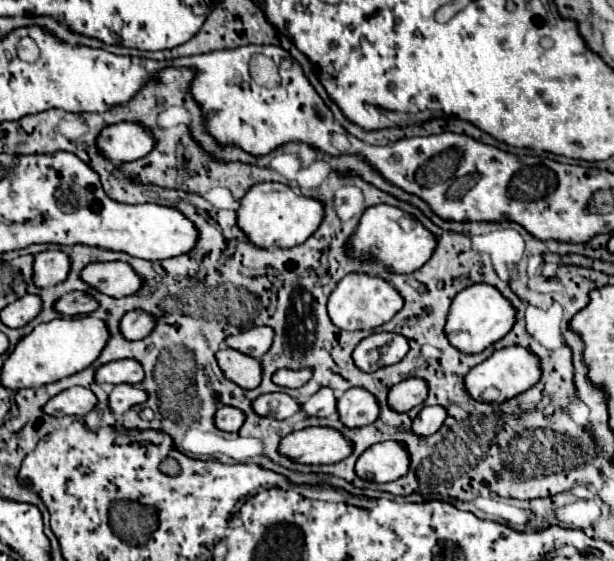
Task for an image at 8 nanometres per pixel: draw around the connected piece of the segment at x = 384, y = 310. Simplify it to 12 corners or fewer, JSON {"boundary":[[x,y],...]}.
{"boundary":[[350,273],[328,299],[338,329],[388,323],[402,297],[386,281]]}

